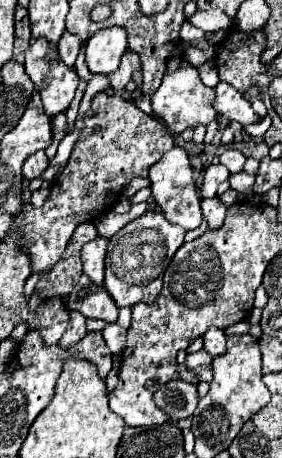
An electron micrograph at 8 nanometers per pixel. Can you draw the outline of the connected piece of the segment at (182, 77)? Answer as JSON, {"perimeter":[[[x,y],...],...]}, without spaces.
{"perimeter":[[[176,55],[168,61],[164,79],[160,89],[152,95],[152,107],[158,117],[162,117],[168,125],[168,129],[176,135],[180,135],[184,129],[194,127],[194,125],[208,125],[210,121],[217,118],[218,113],[212,107],[214,101],[214,89],[206,87],[200,81],[198,69],[194,69],[182,55]]]}

